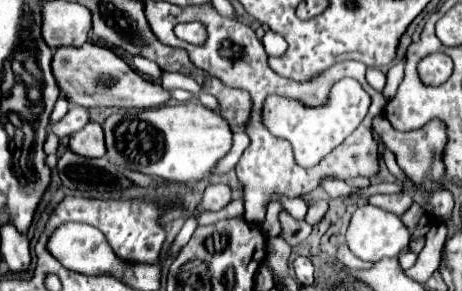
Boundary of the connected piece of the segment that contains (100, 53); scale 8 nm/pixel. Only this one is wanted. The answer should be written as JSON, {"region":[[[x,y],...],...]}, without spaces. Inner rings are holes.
{"region":[[[85,42],[79,48],[55,48],[51,68],[65,100],[71,104],[79,104],[83,108],[155,108],[169,102],[169,92],[163,90],[161,84],[145,80],[105,46]]]}

